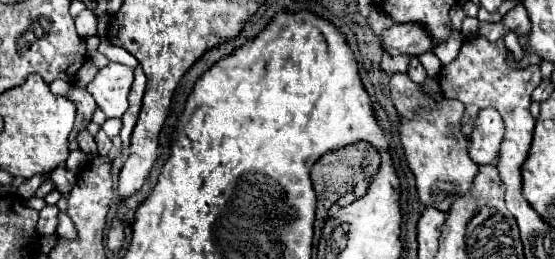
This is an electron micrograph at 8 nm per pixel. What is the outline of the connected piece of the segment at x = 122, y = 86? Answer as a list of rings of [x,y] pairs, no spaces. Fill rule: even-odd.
[[[108,64],[98,71],[88,85],[97,106],[107,114],[107,118],[121,118],[127,110],[127,94],[133,82],[133,68],[121,64]]]

